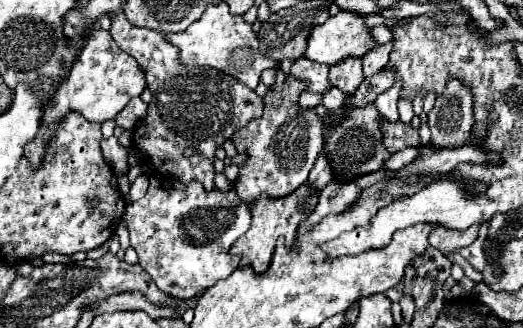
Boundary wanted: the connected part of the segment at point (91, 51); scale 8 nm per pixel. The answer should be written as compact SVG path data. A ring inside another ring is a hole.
M95 30L91 32L85 48L81 50L77 62L73 64L69 78L57 88L57 94L49 102L43 114L43 126L39 128L37 136L29 146L25 148L25 156L31 162L33 168L37 168L43 162L45 156L45 144L53 136L53 130L57 128L59 120L69 112L79 112L91 122L105 122L105 120L115 120L115 116L123 110L123 106L133 98L141 96L141 92L147 88L145 82L145 72L143 68L127 54L123 52L115 40L111 38L109 32L105 30Z

